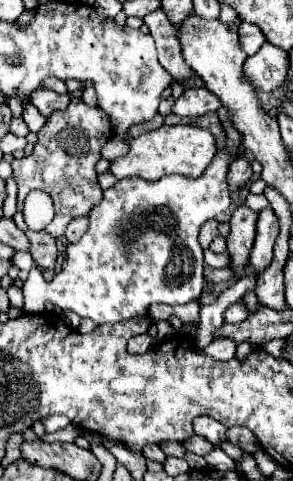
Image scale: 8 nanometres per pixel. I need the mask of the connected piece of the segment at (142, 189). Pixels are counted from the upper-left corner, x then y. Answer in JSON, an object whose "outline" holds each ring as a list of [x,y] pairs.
{"outline":[[[247,148],[219,150],[213,162],[199,178],[167,176],[157,182],[141,178],[119,180],[113,188],[105,190],[101,204],[89,214],[89,228],[77,244],[67,244],[67,264],[59,270],[51,282],[43,278],[39,268],[29,270],[29,278],[21,292],[25,298],[25,314],[41,314],[47,304],[61,310],[71,310],[81,318],[91,318],[97,326],[125,322],[131,318],[149,318],[151,304],[187,304],[197,300],[203,290],[203,248],[197,242],[199,228],[209,218],[225,212],[231,204],[227,188],[227,172],[235,158],[245,156]]]}

